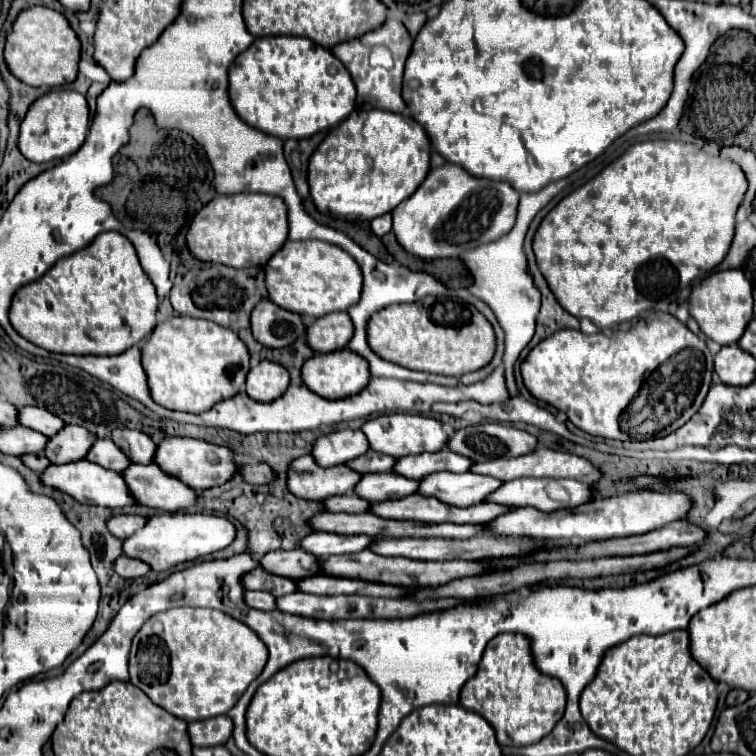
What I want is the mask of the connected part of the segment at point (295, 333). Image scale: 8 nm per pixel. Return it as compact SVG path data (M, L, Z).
M260 301L252 311L254 339L266 347L286 347L306 335L302 315L286 311L272 301Z

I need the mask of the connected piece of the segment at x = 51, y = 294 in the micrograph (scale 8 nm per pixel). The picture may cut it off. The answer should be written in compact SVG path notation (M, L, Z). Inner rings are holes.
M118 231L100 233L88 247L60 259L42 279L20 287L12 299L10 323L34 345L72 355L120 355L156 327L158 295L150 277L144 273L134 245Z

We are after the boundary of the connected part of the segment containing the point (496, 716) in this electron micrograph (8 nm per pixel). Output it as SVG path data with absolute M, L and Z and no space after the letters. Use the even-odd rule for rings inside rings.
M520 633L494 637L480 661L478 673L466 681L460 693L460 705L482 715L496 731L500 745L532 745L548 735L564 715L566 689L550 675L534 667L530 639Z

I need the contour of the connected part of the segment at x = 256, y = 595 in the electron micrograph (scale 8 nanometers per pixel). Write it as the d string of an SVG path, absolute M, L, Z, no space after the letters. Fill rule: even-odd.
M248 591L246 593L246 601L250 607L258 607L258 609L264 609L264 611L270 611L270 609L276 609L276 597L268 591Z

